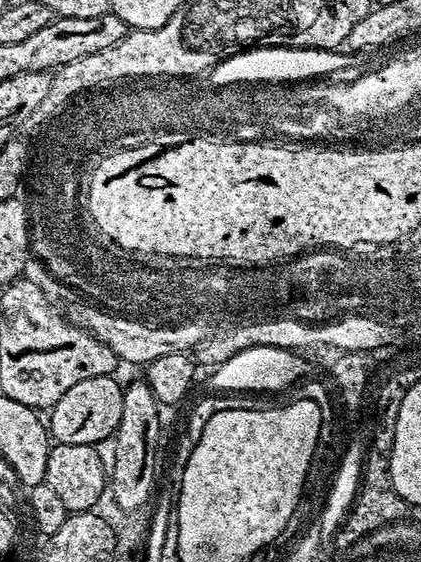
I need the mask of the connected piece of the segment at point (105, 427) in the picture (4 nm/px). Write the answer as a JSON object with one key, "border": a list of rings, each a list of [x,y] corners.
{"border":[[[117,376],[84,379],[69,391],[64,391],[60,399],[49,410],[48,432],[57,444],[80,443],[97,446],[105,437],[113,438],[118,432],[118,424],[124,415],[125,392],[118,386]]]}

